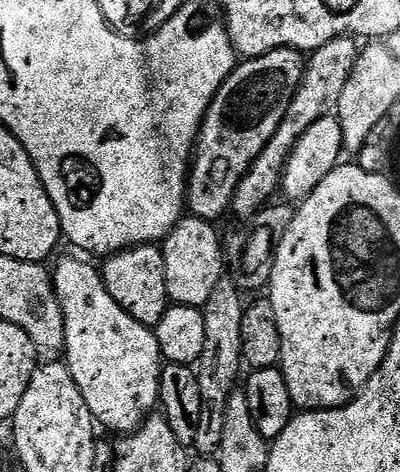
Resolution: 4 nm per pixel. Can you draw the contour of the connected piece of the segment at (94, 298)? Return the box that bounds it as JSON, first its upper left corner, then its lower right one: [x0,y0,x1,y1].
[53,256,165,434]

